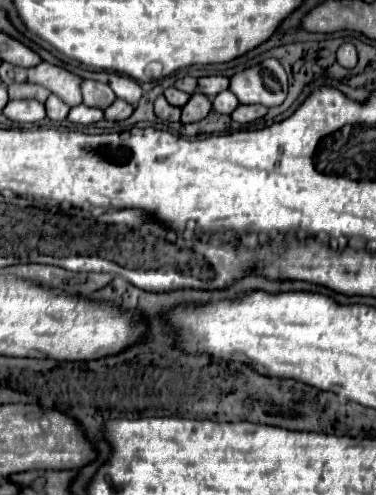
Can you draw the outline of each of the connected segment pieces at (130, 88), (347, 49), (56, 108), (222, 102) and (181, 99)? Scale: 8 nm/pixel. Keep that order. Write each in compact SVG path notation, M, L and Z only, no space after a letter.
M94 71L92 75L82 75L84 79L94 79L94 81L102 81L102 83L108 83L114 91L114 95L118 99L124 99L128 101L130 105L136 105L142 97L142 87L128 79L128 77L122 77L122 75L116 75L116 73L104 73L104 71Z
M342 43L338 47L338 63L342 67L354 67L358 61L358 55L356 55L356 47L352 43Z
M50 95L44 105L46 105L46 117L52 121L64 121L70 111L70 107L64 101L60 101L56 95Z
M228 89L222 91L222 93L218 93L218 95L212 99L212 107L214 107L214 111L218 111L218 113L230 115L232 109L236 109L236 105L238 105L238 99L236 99Z
M168 87L168 89L164 91L164 97L166 97L172 105L176 105L176 107L182 107L182 105L190 99L188 93L184 93L184 91L176 91L174 87Z

